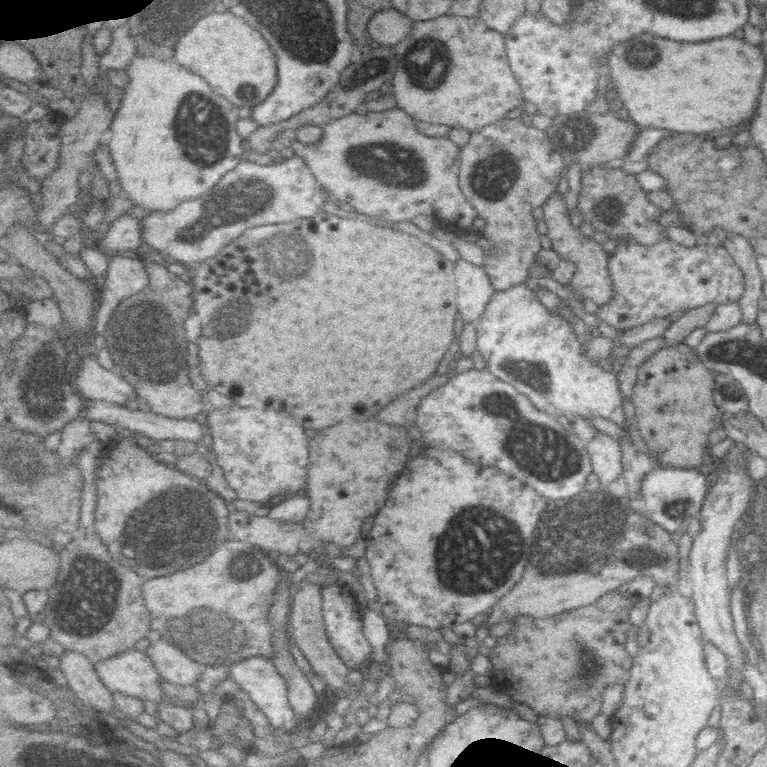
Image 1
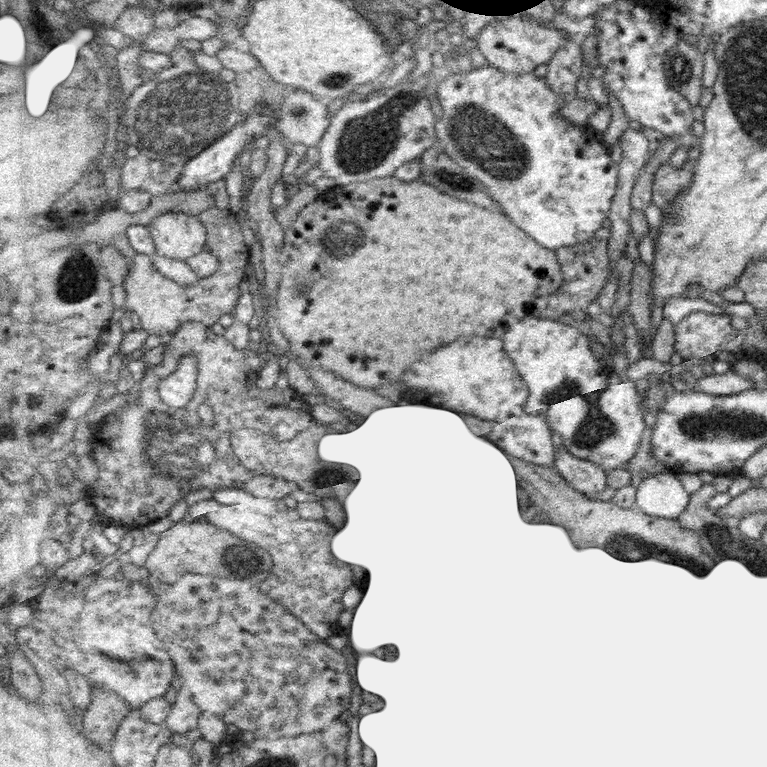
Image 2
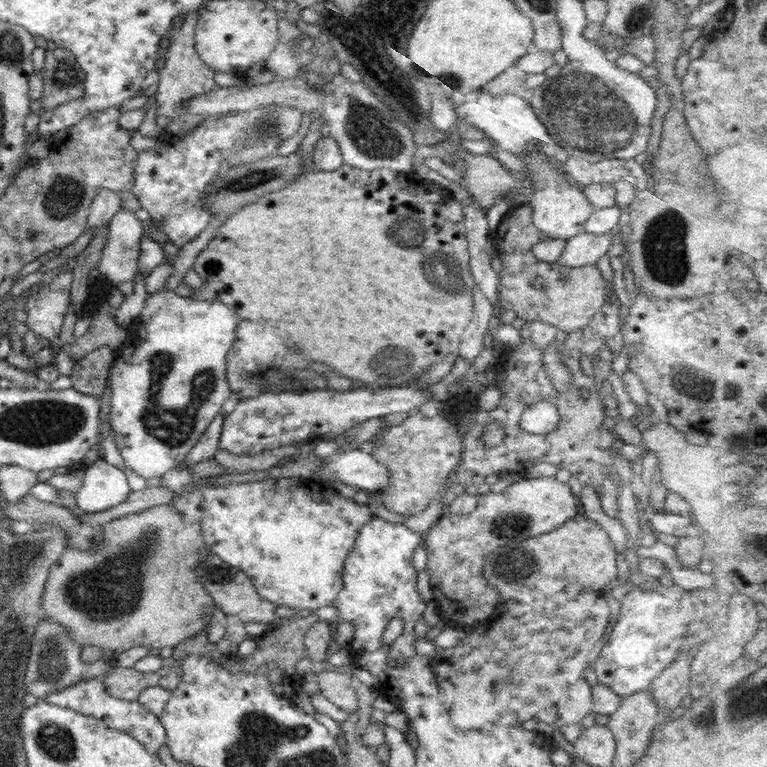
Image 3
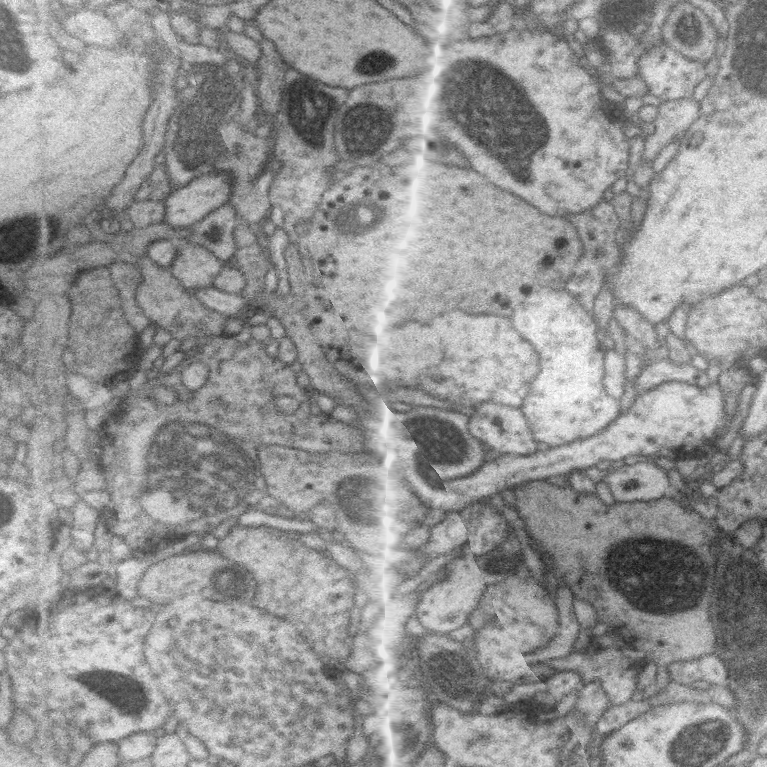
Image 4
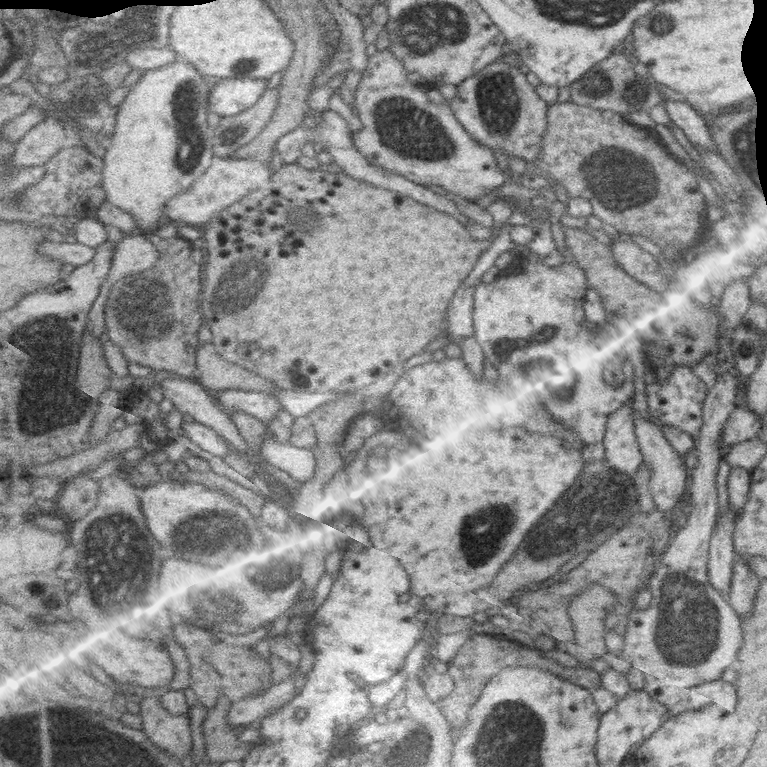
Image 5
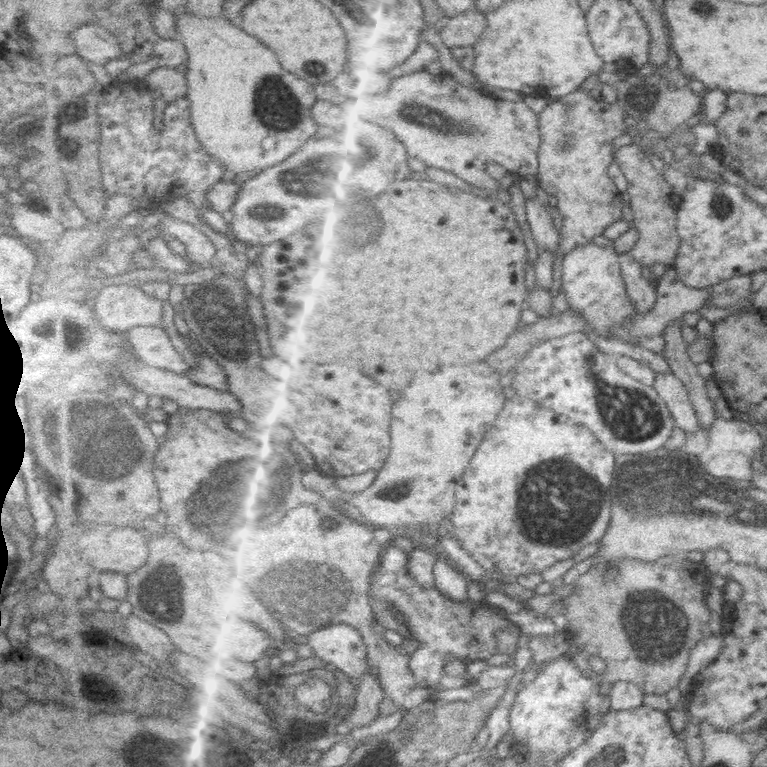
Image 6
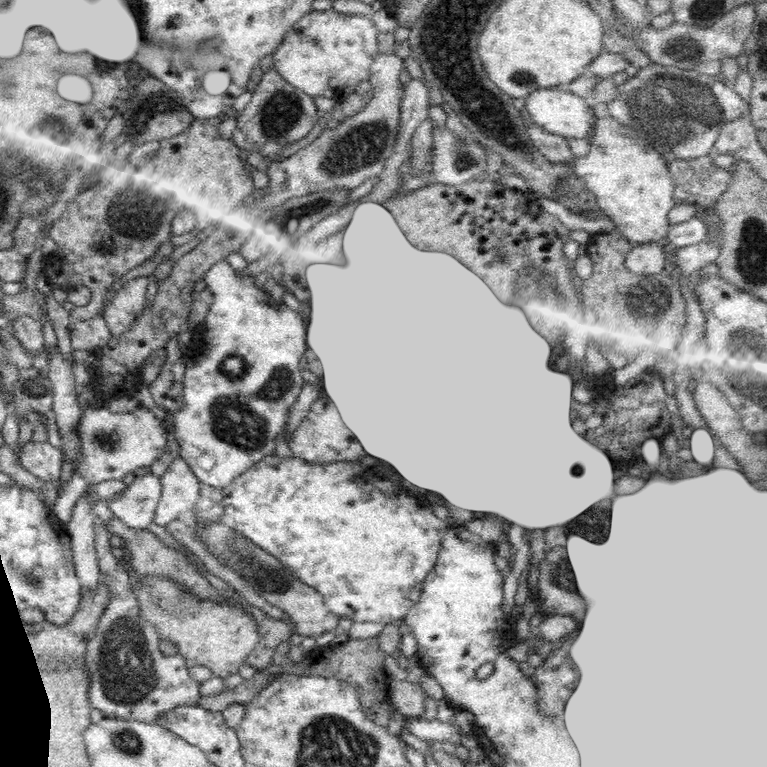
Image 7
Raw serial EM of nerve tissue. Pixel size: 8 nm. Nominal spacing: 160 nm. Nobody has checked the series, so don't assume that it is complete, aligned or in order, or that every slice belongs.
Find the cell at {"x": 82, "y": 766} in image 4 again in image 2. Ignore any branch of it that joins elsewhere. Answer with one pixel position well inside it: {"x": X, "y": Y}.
{"x": 108, "y": 712}

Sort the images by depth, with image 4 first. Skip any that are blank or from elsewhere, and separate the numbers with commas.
4, 2, 3, 7, 5, 1, 6

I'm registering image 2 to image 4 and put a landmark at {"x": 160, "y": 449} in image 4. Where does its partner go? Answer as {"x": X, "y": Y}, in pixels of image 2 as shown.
{"x": 140, "y": 434}

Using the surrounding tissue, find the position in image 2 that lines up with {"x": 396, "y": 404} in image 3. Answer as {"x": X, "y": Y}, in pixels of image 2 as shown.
{"x": 346, "y": 416}

